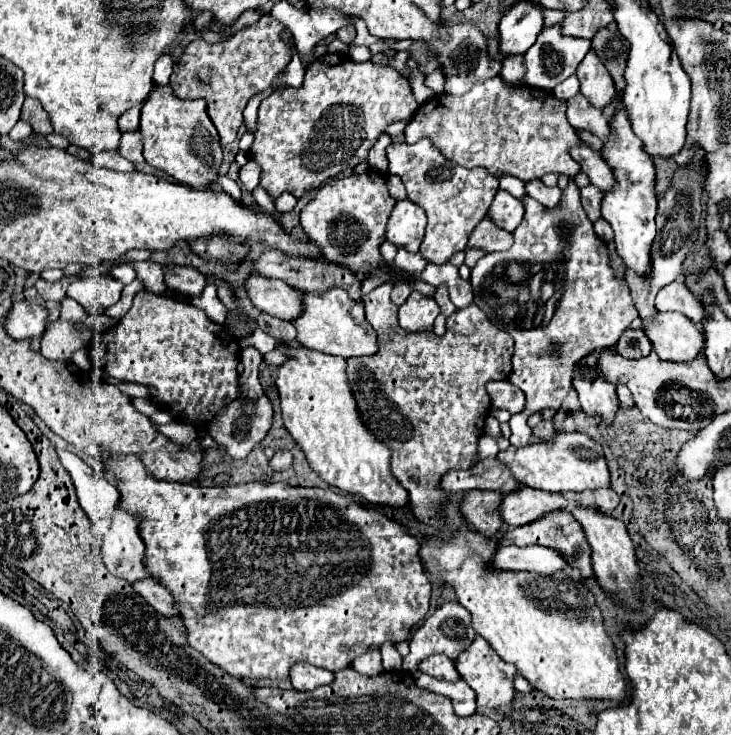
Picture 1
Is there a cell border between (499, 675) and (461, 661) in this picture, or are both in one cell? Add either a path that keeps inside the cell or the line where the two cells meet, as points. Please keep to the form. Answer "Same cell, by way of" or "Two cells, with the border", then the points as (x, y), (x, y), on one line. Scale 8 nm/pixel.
Same cell, by way of (484, 676)

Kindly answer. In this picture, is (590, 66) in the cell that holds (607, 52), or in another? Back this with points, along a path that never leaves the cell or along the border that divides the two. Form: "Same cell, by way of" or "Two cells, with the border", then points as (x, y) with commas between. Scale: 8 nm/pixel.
Two cells, with the border (591, 47), (594, 48), (598, 58), (608, 69), (611, 81), (614, 81), (618, 94)

